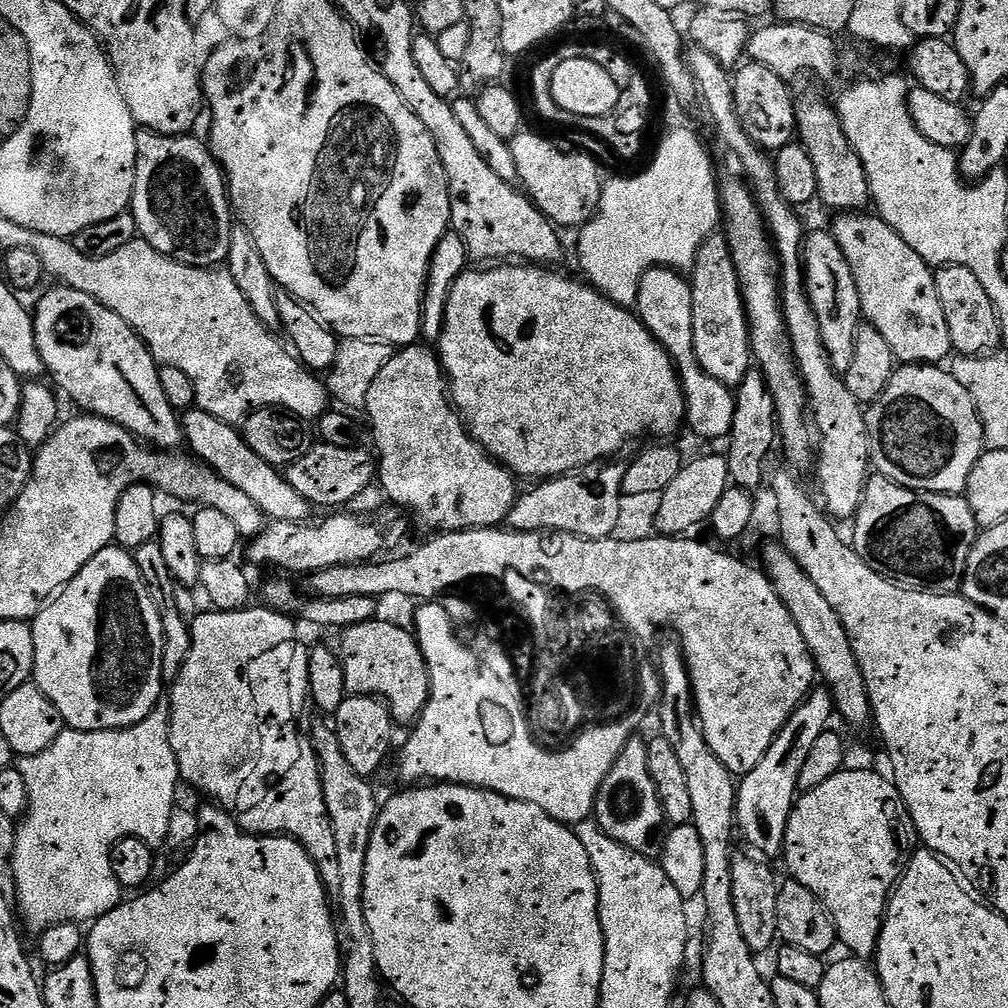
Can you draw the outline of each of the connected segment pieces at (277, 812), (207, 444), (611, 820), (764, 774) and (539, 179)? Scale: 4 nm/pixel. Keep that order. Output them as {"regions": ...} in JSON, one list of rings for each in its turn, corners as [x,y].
{"regions":[[[[310,750],[301,751],[298,762],[290,765],[280,777],[279,784],[266,794],[266,798],[262,798],[262,802],[258,802],[258,806],[239,813],[238,823],[242,831],[248,833],[249,836],[290,836],[293,840],[299,840],[300,845],[308,851],[310,858],[315,862],[325,888],[329,893],[336,893],[338,890],[338,850],[334,843],[334,830],[326,814],[326,798],[322,798],[320,763]]],[[[193,406],[180,416],[180,428],[184,432],[184,444],[187,447],[192,447],[190,449],[191,455],[213,468],[216,475],[226,482],[230,482],[230,486],[238,486],[238,490],[242,490],[242,494],[250,497],[254,501],[254,506],[258,506],[258,510],[262,510],[262,514],[269,521],[281,520],[282,522],[302,524],[311,517],[308,515],[314,512],[313,505],[308,504],[306,498],[302,498],[302,494],[298,494],[298,490],[294,490],[291,479],[286,478],[281,469],[266,462],[266,458],[258,458],[258,454],[254,454],[254,450],[250,450],[250,446],[246,446],[239,427],[227,424],[225,420],[214,418],[214,414],[202,410],[198,406]]],[[[629,738],[625,742],[622,754],[618,754],[610,774],[606,774],[596,795],[594,819],[606,835],[614,838],[614,842],[652,858],[661,851],[666,835],[666,821],[658,790],[646,766],[647,743],[643,739],[636,739]]],[[[813,687],[806,699],[790,714],[786,726],[782,726],[774,742],[770,742],[770,750],[762,754],[762,762],[758,762],[754,770],[739,777],[736,789],[736,828],[753,848],[749,848],[753,853],[764,858],[779,857],[783,853],[786,826],[798,799],[802,766],[806,766],[806,758],[810,758],[814,742],[818,742],[818,738],[829,731],[831,724],[828,723],[832,716],[834,720],[835,712],[836,704],[827,687]]],[[[522,130],[510,141],[523,191],[553,224],[561,229],[579,229],[600,209],[602,179],[599,166],[584,152],[563,152],[558,145],[528,131]]]]}

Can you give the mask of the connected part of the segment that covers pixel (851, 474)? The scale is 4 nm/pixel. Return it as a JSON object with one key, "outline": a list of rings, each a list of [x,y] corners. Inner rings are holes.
{"outline":[[[701,48],[689,51],[686,59],[721,142],[740,159],[743,179],[750,182],[752,191],[756,193],[756,201],[760,203],[760,210],[768,221],[768,230],[776,245],[776,255],[780,257],[779,277],[784,301],[784,321],[788,324],[788,337],[792,339],[792,355],[796,357],[796,366],[804,377],[804,391],[808,394],[810,412],[814,417],[814,432],[815,435],[816,432],[820,435],[820,461],[816,464],[816,476],[820,479],[820,492],[824,495],[823,507],[837,521],[844,520],[847,516],[848,519],[855,517],[870,475],[868,422],[865,409],[830,366],[830,358],[820,341],[818,318],[808,296],[802,263],[806,228],[800,225],[800,220],[796,217],[797,209],[785,202],[778,190],[773,157],[757,146],[746,134],[746,130],[742,130],[740,120],[736,117],[736,103],[732,93],[734,80],[729,69],[723,68]]]}

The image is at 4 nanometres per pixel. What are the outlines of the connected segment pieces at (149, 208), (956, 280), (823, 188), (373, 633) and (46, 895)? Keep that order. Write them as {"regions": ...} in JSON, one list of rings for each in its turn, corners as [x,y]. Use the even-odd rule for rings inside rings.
{"regions":[[[[140,130],[136,133],[136,181],[132,191],[132,202],[130,211],[132,217],[136,219],[136,230],[139,239],[146,241],[154,250],[161,252],[163,256],[168,256],[180,264],[188,264],[192,268],[215,268],[223,265],[230,254],[230,234],[234,227],[234,209],[232,201],[228,195],[228,185],[224,175],[224,169],[212,155],[212,149],[207,143],[195,140],[195,135],[186,136],[160,136],[157,132]]],[[[954,262],[947,266],[937,267],[934,275],[938,298],[942,302],[942,310],[946,314],[946,326],[950,326],[950,342],[953,349],[962,356],[982,356],[995,353],[999,349],[996,347],[1001,347],[1002,344],[1000,320],[996,317],[994,302],[990,302],[990,294],[986,294],[986,290],[982,290],[982,282],[978,282],[978,278],[974,278],[974,274],[970,274],[970,270],[958,266]]],[[[816,96],[802,99],[796,106],[796,136],[799,143],[810,154],[814,162],[814,174],[818,177],[816,191],[819,203],[828,208],[837,208],[837,213],[860,212],[870,204],[868,179],[862,166],[862,158],[850,146],[846,138],[846,130],[842,130],[842,122],[833,105]]],[[[377,618],[339,633],[338,655],[346,674],[349,696],[375,696],[388,705],[397,725],[411,725],[428,701],[428,664],[415,635],[388,620]]],[[[161,698],[154,710],[134,726],[116,728],[113,732],[79,732],[65,727],[42,754],[25,756],[19,761],[18,769],[28,791],[28,809],[16,824],[10,865],[16,883],[14,900],[25,929],[39,934],[52,924],[95,922],[122,903],[120,883],[114,878],[114,870],[110,870],[110,854],[115,844],[131,836],[153,846],[167,841],[171,812],[178,804],[176,787],[182,784],[170,746],[171,717],[171,703]]]]}

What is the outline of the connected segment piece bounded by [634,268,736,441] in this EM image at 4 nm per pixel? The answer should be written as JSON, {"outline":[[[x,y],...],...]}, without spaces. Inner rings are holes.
{"outline":[[[651,268],[650,270],[646,270],[646,274],[642,274],[642,282],[638,286],[638,298],[634,305],[634,311],[646,326],[646,330],[650,330],[652,337],[664,346],[680,373],[680,385],[684,391],[684,418],[686,428],[689,428],[694,435],[701,436],[704,440],[722,439],[721,441],[723,441],[725,437],[731,433],[732,427],[734,426],[736,397],[733,389],[728,388],[722,382],[718,382],[718,378],[710,378],[710,374],[706,374],[706,370],[702,370],[702,366],[698,362],[696,351],[694,350],[694,304],[692,302],[692,285],[685,277],[683,280],[680,276],[683,275],[675,268]]]}

